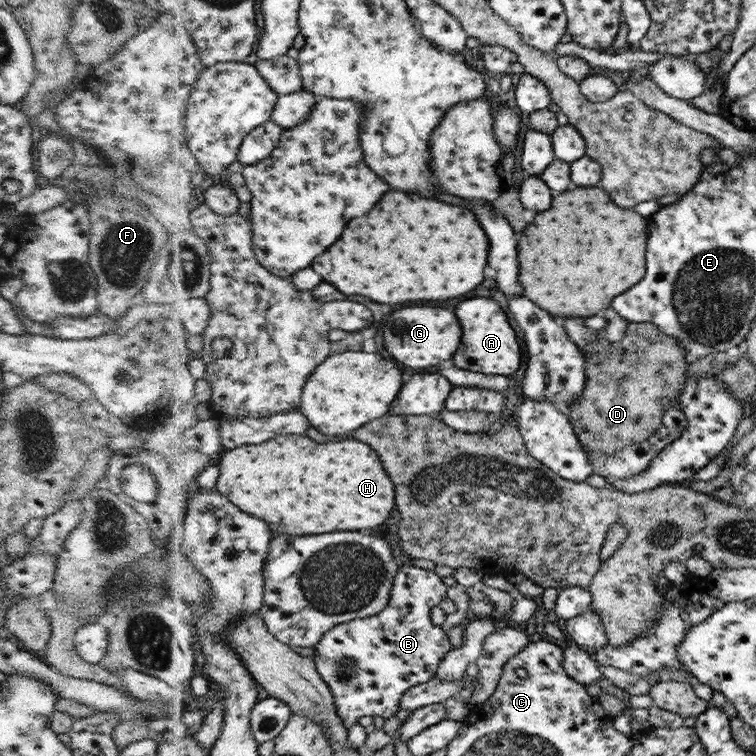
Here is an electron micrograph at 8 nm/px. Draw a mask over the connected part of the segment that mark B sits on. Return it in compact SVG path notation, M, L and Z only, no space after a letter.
M404 565L394 585L391 605L383 613L338 625L315 648L314 659L319 672L330 684L336 696L339 714L348 729L358 725L362 717L382 716L387 719L396 716L397 712L402 711L402 701L408 690L431 681L439 674L439 667L448 653L452 652L453 645L452 638L448 637L448 630L432 622L432 607L438 606L446 596L447 587L437 573L415 565Z

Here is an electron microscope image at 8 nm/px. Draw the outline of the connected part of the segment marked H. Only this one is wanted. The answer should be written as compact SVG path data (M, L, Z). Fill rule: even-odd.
M290 434L266 444L232 449L222 458L219 492L228 494L250 514L272 522L272 528L284 534L378 528L396 510L397 484L386 472L380 454L360 440L322 444L302 434Z

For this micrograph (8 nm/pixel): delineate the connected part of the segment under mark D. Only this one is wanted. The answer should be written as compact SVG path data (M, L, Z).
M630 323L626 329L625 337L622 340L611 343L611 352L609 354L600 354L595 352L593 356L586 358L587 367L587 386L583 392L579 395L579 399L573 402L568 408L565 409L569 416L570 424L573 426L574 432L577 434L578 440L587 450L591 452L601 452L602 455L614 455L619 450L638 444L639 442L646 441L654 434L659 426L663 424L664 413L668 408L672 407L672 404L679 400L679 396L683 393L683 388L686 385L688 379L688 367L689 362L687 358L687 350L679 342L679 339L672 335L664 334L658 327L651 323Z

